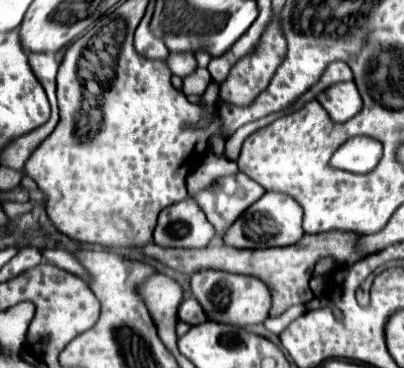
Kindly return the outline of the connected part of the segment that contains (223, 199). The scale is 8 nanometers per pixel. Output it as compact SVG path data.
M238 173L222 177L210 189L200 191L192 197L204 209L208 221L216 229L216 235L222 237L224 231L232 225L232 221L236 221L246 211L246 207L250 207L264 193L266 189L260 187L254 179L244 173Z

